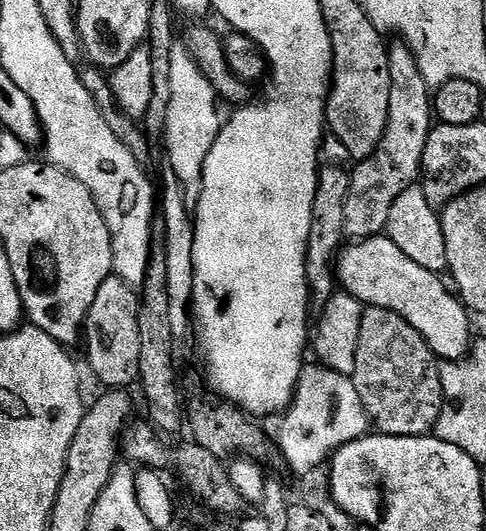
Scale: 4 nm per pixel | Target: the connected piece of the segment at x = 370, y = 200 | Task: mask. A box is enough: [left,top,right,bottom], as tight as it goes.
[344,43,434,239]

